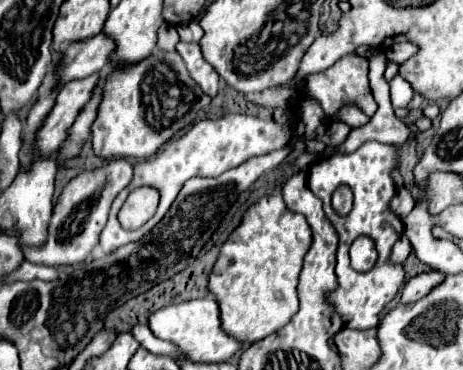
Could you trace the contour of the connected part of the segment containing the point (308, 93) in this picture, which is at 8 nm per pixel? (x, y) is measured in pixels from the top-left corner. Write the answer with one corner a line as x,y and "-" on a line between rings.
346,54
334,66
326,68
322,72
316,72
316,74
308,74
304,78
304,92
300,94
300,98
316,100
322,106
326,118
330,118
330,120
334,120
338,110
346,104
354,104
364,114
374,116
378,104
372,98
372,92
370,92
370,86
368,86
368,58
360,58
358,54

